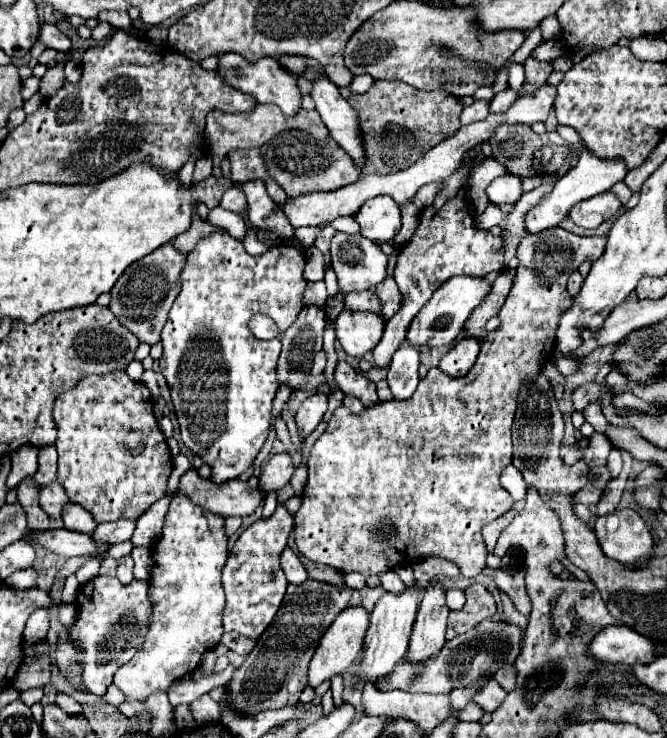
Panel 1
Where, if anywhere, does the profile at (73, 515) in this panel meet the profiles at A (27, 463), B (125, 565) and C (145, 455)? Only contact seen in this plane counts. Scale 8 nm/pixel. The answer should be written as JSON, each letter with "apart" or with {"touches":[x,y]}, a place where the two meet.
{"A":"apart","B":"apart","C":{"touches":[87,509]}}

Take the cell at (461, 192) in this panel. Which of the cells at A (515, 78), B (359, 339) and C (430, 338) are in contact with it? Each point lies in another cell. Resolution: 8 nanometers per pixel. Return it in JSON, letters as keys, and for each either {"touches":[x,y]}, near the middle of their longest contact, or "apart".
{"A":"apart","B":{"touches":[381,336]},"C":{"touches":[433,293]}}

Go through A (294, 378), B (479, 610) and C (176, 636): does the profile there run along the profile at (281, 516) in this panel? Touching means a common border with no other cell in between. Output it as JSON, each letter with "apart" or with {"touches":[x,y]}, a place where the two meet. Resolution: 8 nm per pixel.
{"A":"apart","B":"apart","C":{"touches":[224,594]}}

